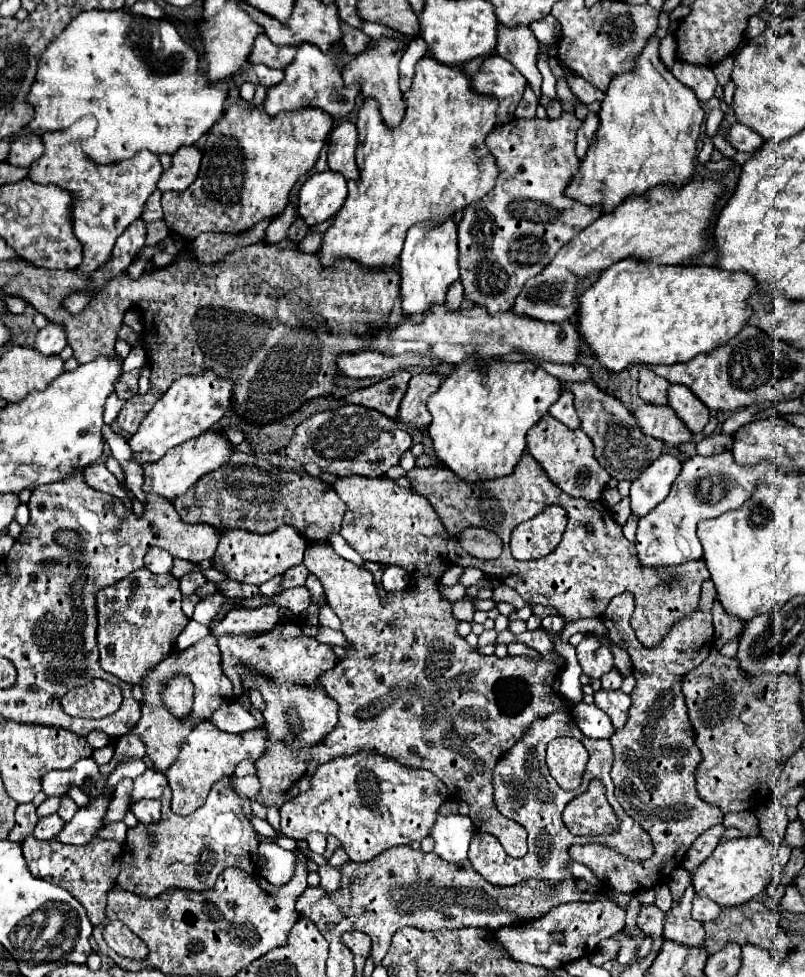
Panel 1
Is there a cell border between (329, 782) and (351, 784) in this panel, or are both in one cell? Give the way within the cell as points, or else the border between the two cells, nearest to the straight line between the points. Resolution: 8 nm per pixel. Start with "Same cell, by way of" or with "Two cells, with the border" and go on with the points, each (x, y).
Same cell, by way of (340, 778)

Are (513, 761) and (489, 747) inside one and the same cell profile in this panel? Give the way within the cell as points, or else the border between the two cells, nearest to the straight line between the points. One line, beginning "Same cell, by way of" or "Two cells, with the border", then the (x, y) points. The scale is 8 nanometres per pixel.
Two cells, with the border (493, 795), (493, 773), (496, 764), (506, 755), (508, 750), (512, 749), (514, 744), (520, 742), (525, 731), (528, 731), (529, 727), (532, 726)

